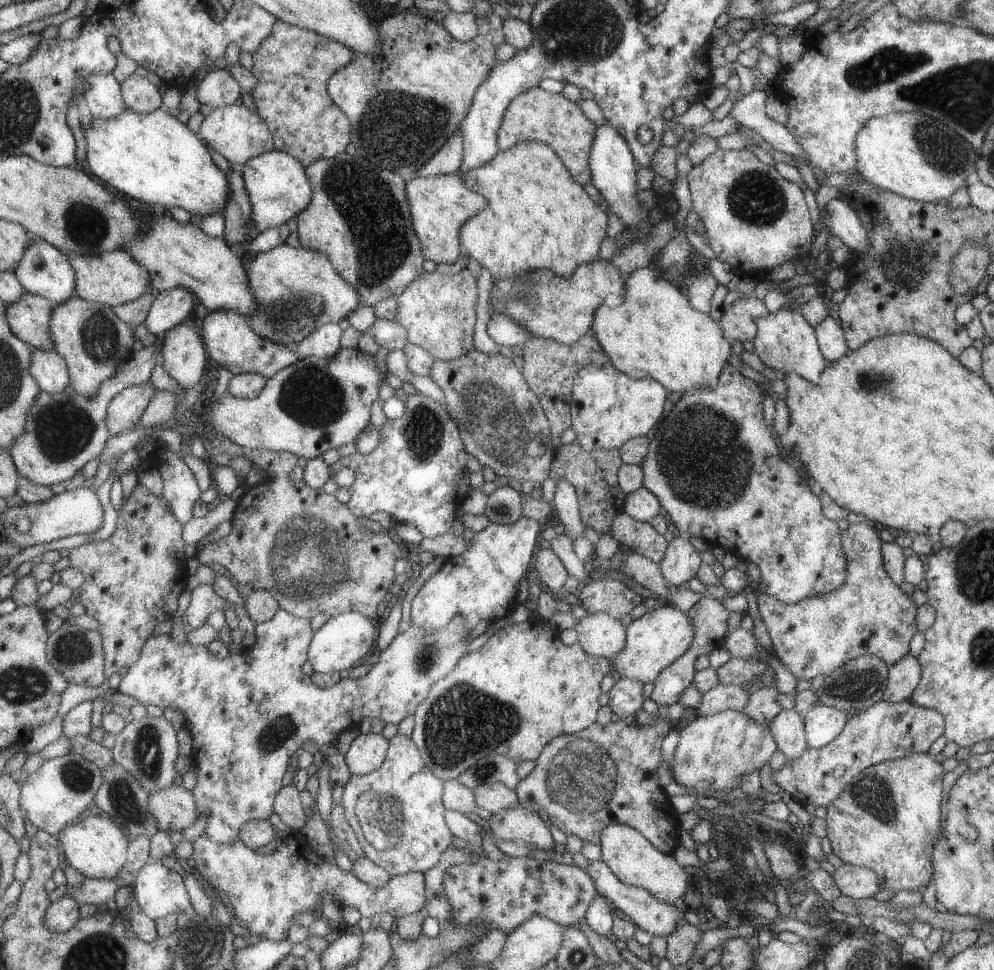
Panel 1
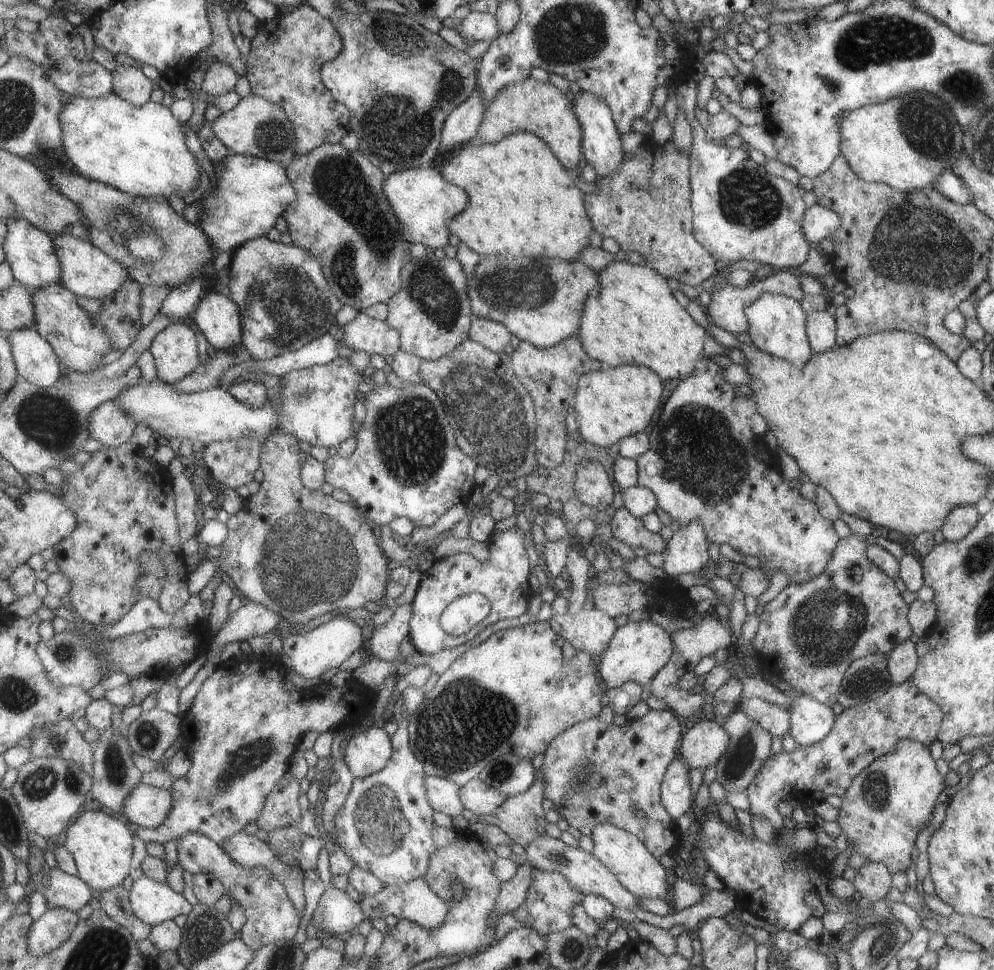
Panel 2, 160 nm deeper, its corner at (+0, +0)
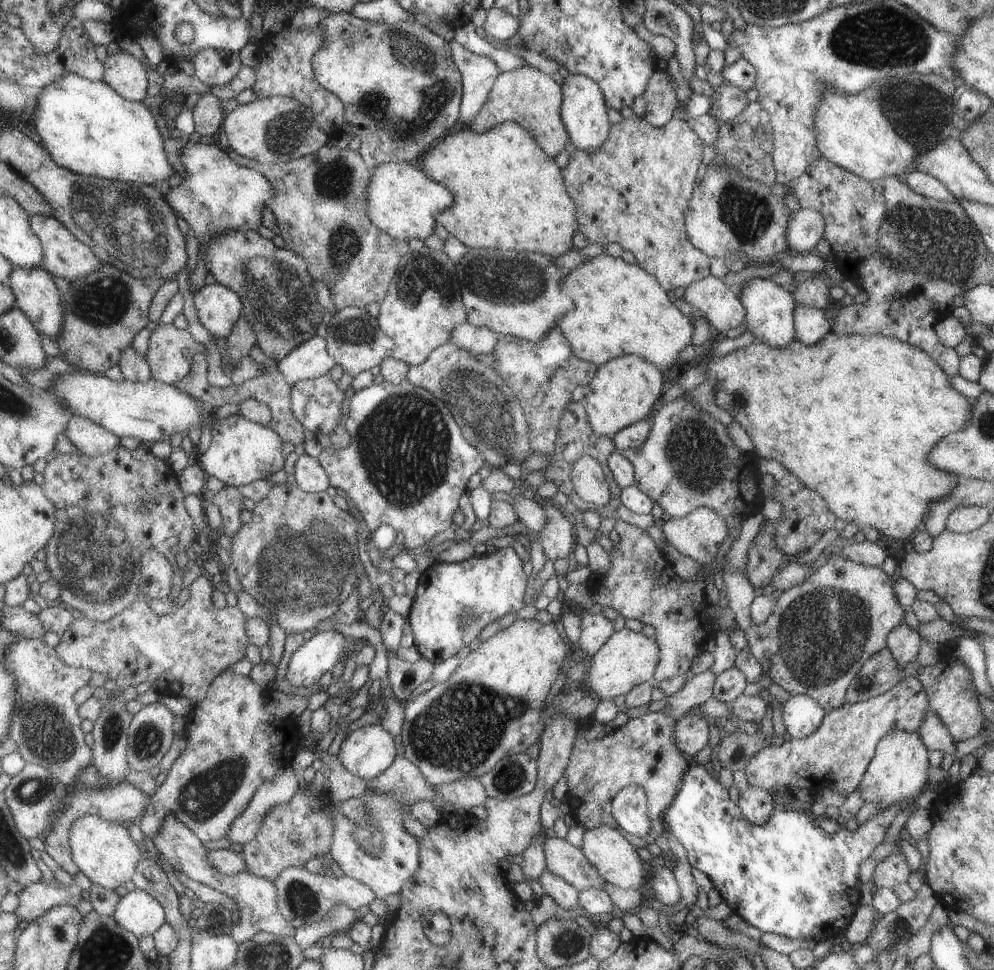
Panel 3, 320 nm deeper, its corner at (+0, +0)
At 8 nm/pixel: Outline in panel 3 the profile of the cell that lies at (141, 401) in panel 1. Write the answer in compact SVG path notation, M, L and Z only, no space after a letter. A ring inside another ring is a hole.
M79 415L73 416L65 435L78 450L78 454L98 457L119 447L121 437L109 432L95 421Z

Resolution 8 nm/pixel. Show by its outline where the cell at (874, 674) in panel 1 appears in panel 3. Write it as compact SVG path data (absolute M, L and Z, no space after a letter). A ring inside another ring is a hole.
M888 648L874 652L858 670L850 686L846 688L847 703L856 703L883 694L893 688L899 678L903 676Z

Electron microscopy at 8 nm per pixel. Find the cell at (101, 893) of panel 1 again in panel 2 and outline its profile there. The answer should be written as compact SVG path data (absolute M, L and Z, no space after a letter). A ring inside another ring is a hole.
M59 867L50 869L50 883L40 888L48 909L62 907L79 912L93 898L92 887L80 877L68 874Z

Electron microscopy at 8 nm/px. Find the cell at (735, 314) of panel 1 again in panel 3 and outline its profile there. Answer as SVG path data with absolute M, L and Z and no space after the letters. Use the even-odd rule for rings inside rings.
M709 274L684 287L683 300L702 312L717 333L725 333L745 322L745 309L731 287Z

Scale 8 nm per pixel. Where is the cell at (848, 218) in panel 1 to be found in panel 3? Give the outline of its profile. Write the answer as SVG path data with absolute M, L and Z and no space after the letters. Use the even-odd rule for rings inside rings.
M798 209L790 216L786 228L786 243L795 252L814 252L814 247L824 231L824 218L819 210Z

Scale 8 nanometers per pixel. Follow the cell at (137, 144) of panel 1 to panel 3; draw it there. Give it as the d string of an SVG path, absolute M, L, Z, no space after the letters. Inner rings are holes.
M67 73L38 91L37 98L38 110L34 112L31 126L59 166L82 175L153 186L175 172L165 154L165 139L159 132L153 112L142 101L123 98L109 83Z

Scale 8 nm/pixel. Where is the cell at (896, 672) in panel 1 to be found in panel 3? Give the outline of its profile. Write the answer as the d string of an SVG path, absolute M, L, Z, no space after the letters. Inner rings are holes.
M905 623L898 624L886 636L886 643L889 652L895 659L899 668L903 670L904 666L915 657L917 648L919 648L920 636L918 632L907 627Z

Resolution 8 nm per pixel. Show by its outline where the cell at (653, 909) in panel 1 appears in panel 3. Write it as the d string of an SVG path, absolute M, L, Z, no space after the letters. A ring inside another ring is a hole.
M545 836L543 852L546 869L576 891L581 892L588 888L602 889L606 886L601 874L586 859L581 850L569 844L565 839Z

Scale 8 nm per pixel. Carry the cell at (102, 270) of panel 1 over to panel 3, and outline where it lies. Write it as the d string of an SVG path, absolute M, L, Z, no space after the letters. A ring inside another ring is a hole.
M30 215L30 223L46 250L44 267L55 277L71 282L75 279L82 279L92 272L102 269L102 266L105 265L90 246L80 241L63 222L53 215Z

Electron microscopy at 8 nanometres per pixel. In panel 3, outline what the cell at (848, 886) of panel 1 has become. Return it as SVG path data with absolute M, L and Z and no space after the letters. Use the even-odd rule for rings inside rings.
M893 851L882 861L879 861L877 867L872 873L872 882L874 890L879 887L891 889L901 883L906 883L911 870L905 863L905 857L902 851Z

